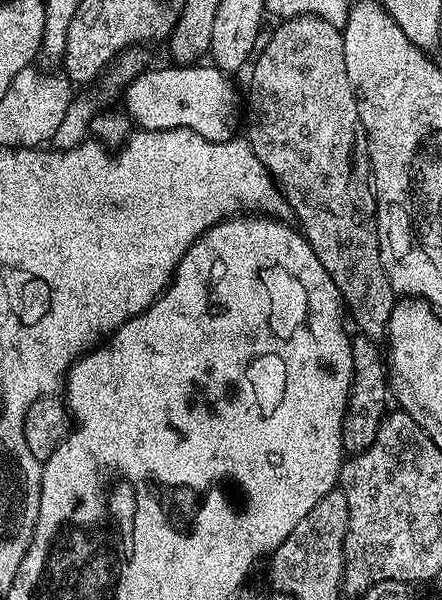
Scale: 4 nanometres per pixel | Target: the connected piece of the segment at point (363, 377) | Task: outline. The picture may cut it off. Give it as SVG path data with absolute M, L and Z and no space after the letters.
M359 333L351 336L354 369L352 370L352 388L348 394L348 408L342 421L342 445L349 456L360 455L378 437L380 422L383 421L390 404L390 380L385 356L378 348L377 340L369 339Z

